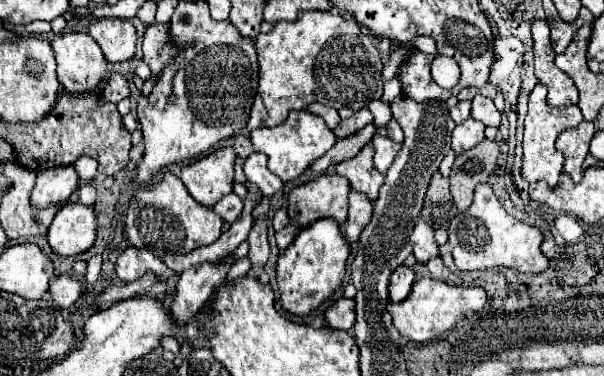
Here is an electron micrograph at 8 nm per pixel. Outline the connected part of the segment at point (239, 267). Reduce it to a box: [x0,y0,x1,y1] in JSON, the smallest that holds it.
[224,258,250,284]

